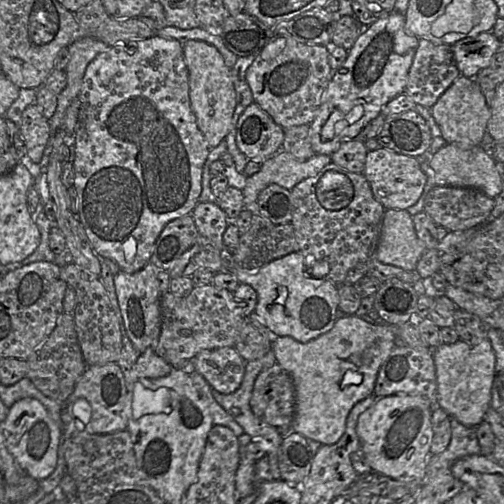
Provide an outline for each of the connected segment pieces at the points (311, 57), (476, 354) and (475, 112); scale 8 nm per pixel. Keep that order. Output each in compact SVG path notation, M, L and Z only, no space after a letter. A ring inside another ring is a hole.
M272 33L246 71L246 81L251 89L253 100L283 129L293 126L310 125L322 103L322 94L333 75L329 65L329 44L306 44L289 34Z
M488 338L478 344L458 340L452 344L441 343L433 349L437 394L436 405L450 417L466 427L477 427L491 402L491 388L494 380L496 357Z
M460 75L430 108L440 135L447 143L464 147L480 146L491 116L484 93L474 78Z

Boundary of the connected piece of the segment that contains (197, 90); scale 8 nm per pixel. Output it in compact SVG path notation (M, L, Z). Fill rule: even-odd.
M191 41L182 45L182 56L188 73L190 104L200 133L210 149L225 140L236 107L236 93L229 69L219 51L206 42Z

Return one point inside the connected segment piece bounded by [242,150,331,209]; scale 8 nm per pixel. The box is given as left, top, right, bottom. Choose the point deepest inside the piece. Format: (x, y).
(283, 169)

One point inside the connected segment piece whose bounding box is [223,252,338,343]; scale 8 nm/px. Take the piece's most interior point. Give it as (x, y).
(290, 302)

